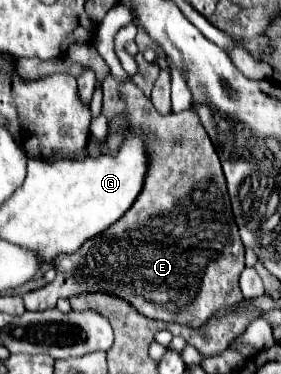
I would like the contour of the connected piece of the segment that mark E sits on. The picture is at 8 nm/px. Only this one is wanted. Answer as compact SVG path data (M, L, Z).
M111 75L103 81L103 115L109 121L117 115L125 117L125 127L109 135L109 141L105 143L107 153L115 153L115 149L119 149L119 141L123 141L123 133L127 133L127 129L143 129L143 133L147 133L147 157L151 157L151 165L147 167L143 193L139 193L135 205L131 205L131 209L115 225L111 225L101 235L85 241L83 249L79 249L77 253L65 255L65 273L57 271L53 283L45 285L43 289L25 293L25 309L43 311L55 307L57 299L61 297L101 291L129 301L139 313L149 319L167 323L177 321L181 325L197 329L217 309L229 307L243 299L239 289L239 275L245 267L243 243L233 219L225 177L213 143L207 137L195 111L189 109L183 113L159 115L153 103L141 93L135 83L119 83Z

